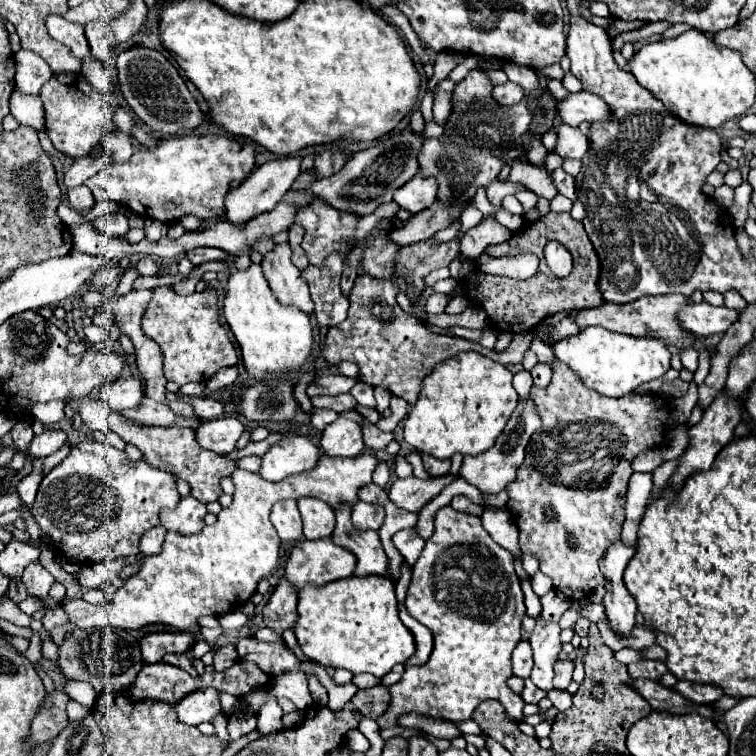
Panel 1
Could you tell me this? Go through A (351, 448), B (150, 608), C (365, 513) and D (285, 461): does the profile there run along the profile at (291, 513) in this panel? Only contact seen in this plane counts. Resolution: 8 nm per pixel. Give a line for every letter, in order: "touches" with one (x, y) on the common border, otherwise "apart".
A: apart
B: touches (269, 517)
C: apart
D: apart

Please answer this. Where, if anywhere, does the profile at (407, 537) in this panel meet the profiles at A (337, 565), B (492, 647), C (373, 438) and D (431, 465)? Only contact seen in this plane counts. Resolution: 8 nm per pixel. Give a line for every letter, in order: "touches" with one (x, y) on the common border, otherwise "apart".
A: apart
B: touches (419, 555)
C: apart
D: apart

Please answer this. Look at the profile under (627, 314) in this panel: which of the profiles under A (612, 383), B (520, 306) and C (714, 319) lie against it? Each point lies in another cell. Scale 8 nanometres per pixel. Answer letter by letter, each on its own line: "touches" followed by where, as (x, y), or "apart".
A: touches (626, 333)
B: touches (588, 307)
C: touches (680, 324)

